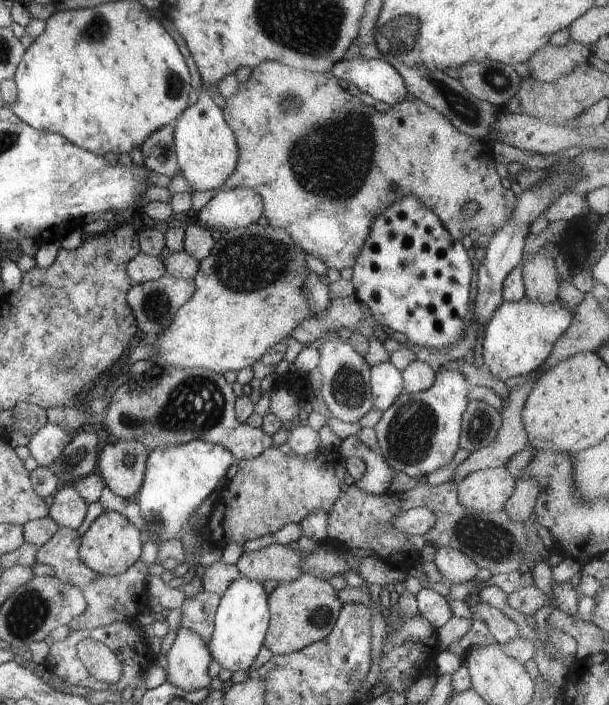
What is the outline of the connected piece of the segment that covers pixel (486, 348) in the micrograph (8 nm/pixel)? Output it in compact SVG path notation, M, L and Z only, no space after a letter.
M526 297L511 303L503 301L484 331L481 348L483 370L504 383L508 378L534 372L548 358L553 344L570 326L573 311L565 308L559 299L550 304L535 303Z

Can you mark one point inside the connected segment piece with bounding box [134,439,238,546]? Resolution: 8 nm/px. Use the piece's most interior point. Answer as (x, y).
(177, 479)

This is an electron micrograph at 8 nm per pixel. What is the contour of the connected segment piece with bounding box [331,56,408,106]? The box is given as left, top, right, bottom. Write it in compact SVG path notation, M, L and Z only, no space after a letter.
M343 58L331 68L331 73L337 79L354 84L362 93L370 94L374 100L382 100L390 106L406 100L408 96L402 75L385 58Z

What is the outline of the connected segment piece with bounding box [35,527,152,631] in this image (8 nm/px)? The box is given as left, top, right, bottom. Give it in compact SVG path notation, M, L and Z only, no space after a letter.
M60 527L52 538L38 548L35 559L37 563L52 566L54 577L63 583L75 586L87 600L86 610L75 616L68 624L70 631L79 629L93 629L103 627L110 623L129 623L134 622L136 616L144 607L150 607L152 599L148 594L146 577L148 576L148 564L139 559L124 574L113 577L102 576L97 572L91 571L79 559L79 546L81 536L77 530Z

